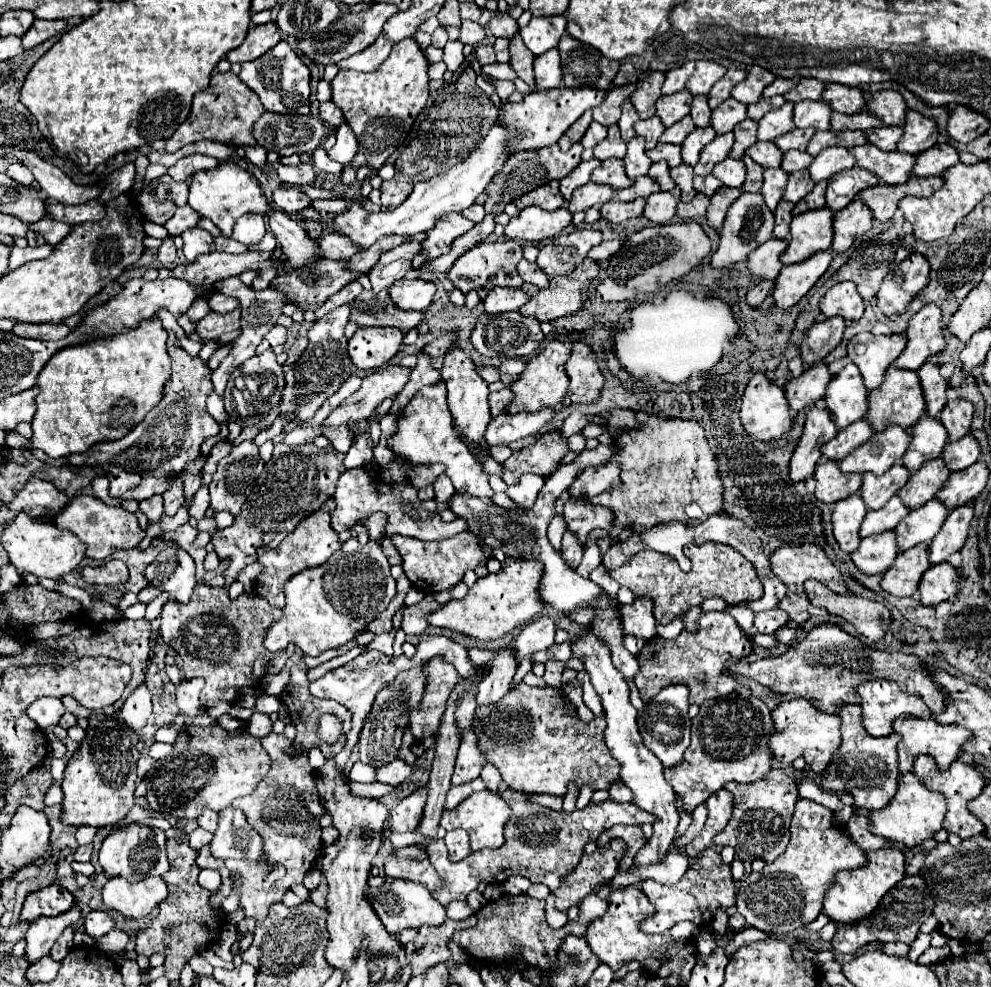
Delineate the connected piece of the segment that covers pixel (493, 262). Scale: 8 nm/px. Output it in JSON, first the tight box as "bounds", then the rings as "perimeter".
{"bounds":[447,240,523,300],"perimeter":[[[499,240],[499,242],[481,242],[473,246],[469,252],[459,256],[451,270],[447,272],[447,280],[453,282],[457,290],[463,294],[475,290],[481,300],[493,286],[511,286],[511,288],[521,288],[523,280],[517,274],[517,264],[523,258],[523,250],[515,240]]]}

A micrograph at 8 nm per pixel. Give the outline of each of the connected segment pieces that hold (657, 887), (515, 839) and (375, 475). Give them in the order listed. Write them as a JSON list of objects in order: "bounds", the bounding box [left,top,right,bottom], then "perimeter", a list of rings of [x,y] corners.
[{"bounds":[641,848,735,934],"perimeter":[[[713,848],[703,850],[677,884],[665,886],[665,884],[657,884],[655,880],[645,880],[641,890],[655,906],[653,916],[641,922],[641,930],[645,934],[663,934],[681,920],[691,920],[699,926],[705,924],[709,926],[717,910],[727,910],[735,904],[735,884],[731,878],[731,866],[725,864]]]},{"bounds":[427,790,653,906],"perimeter":[[[501,790],[501,798],[509,804],[511,808],[511,816],[505,824],[505,844],[497,850],[477,850],[473,854],[469,854],[469,858],[461,860],[461,862],[451,862],[449,860],[449,852],[447,852],[447,846],[439,842],[427,846],[427,854],[431,858],[431,864],[435,866],[435,870],[439,872],[439,876],[443,876],[443,886],[439,890],[433,892],[433,896],[443,904],[447,906],[451,900],[465,900],[467,894],[471,890],[475,890],[479,884],[499,884],[499,882],[505,882],[507,876],[511,874],[519,874],[519,876],[525,876],[529,878],[531,882],[539,882],[539,884],[545,884],[549,890],[557,890],[561,878],[565,874],[569,874],[569,870],[573,870],[573,866],[577,866],[579,858],[583,856],[583,848],[585,844],[593,838],[599,837],[601,832],[609,830],[611,826],[615,824],[645,824],[645,822],[651,822],[653,824],[653,816],[647,814],[645,810],[637,810],[637,806],[633,804],[619,804],[619,802],[613,802],[613,800],[605,800],[601,804],[589,804],[585,806],[583,810],[573,810],[571,814],[567,812],[557,812],[557,810],[551,810],[551,808],[545,808],[545,806],[539,806],[535,802],[529,802],[529,796],[527,794],[517,794],[513,790]]]},{"bounds":[331,466,469,542],"perimeter":[[[369,466],[345,470],[341,474],[337,490],[335,490],[335,504],[337,508],[333,512],[331,526],[337,534],[343,530],[351,530],[359,520],[365,520],[375,512],[387,514],[387,536],[401,534],[401,536],[431,542],[431,540],[449,538],[451,534],[459,534],[461,530],[469,530],[465,528],[465,520],[453,520],[449,524],[443,524],[441,516],[435,510],[435,500],[427,500],[427,502],[419,500],[417,488],[411,484],[391,486],[383,482],[379,476],[379,468],[369,468]]]}]

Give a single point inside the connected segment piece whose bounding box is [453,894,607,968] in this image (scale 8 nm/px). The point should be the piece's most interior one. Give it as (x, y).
(513, 921)

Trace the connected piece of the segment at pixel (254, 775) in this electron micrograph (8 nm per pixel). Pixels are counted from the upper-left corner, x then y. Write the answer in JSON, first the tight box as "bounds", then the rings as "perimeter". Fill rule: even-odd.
{"bounds":[145,726,271,820],"perimeter":[[[219,726],[217,728],[185,728],[177,734],[173,746],[175,750],[169,756],[157,760],[153,768],[145,774],[145,782],[147,782],[145,800],[147,800],[149,810],[161,812],[161,814],[167,812],[175,818],[195,820],[205,808],[221,812],[223,808],[231,806],[235,798],[251,794],[271,768],[269,754],[263,750],[259,738],[251,736],[245,728],[235,730],[235,732],[227,732]]]}

